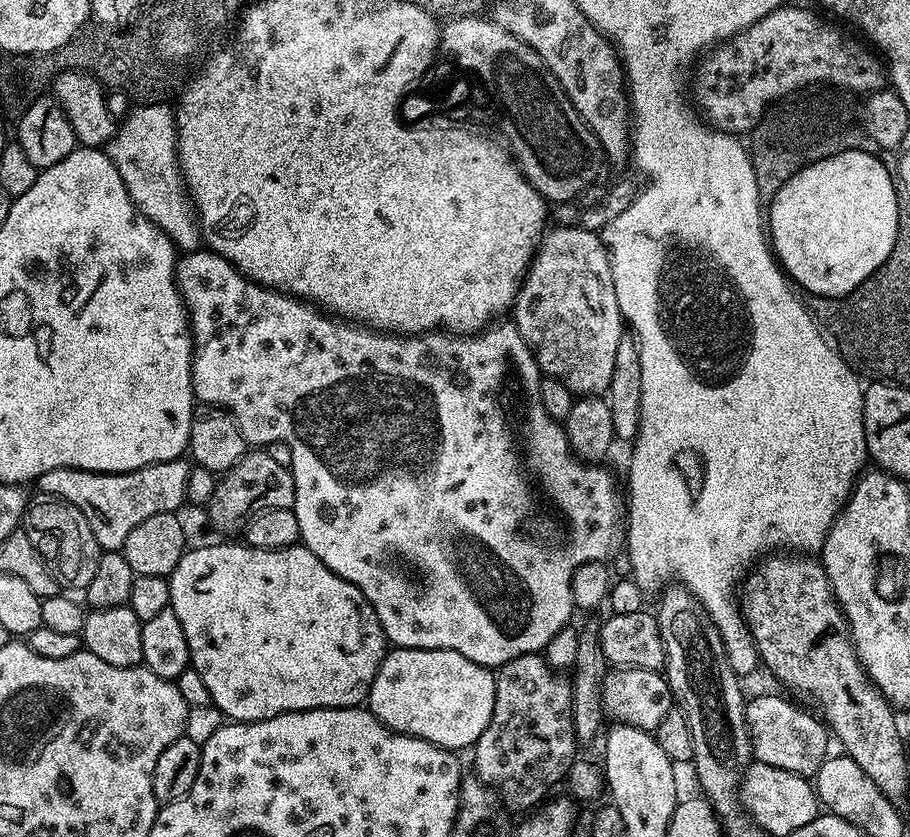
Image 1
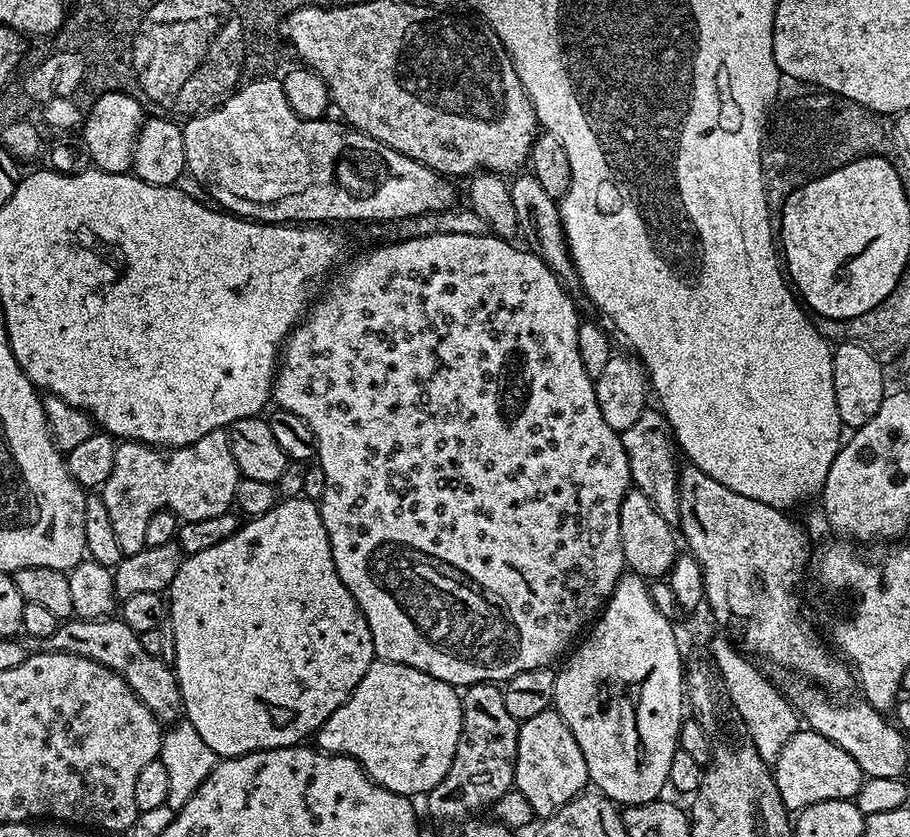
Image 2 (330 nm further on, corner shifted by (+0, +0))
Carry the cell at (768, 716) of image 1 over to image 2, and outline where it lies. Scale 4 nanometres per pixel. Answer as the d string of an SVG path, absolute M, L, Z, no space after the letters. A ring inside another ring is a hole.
M811 730L796 731L790 742L782 746L782 754L778 754L774 762L774 775L778 794L782 794L782 802L792 814L814 802L855 800L866 779L863 770L846 750Z

